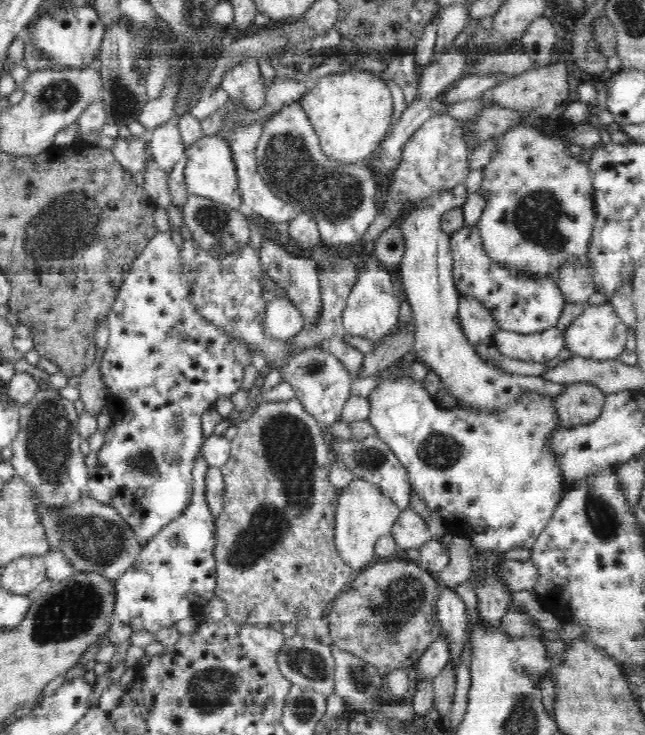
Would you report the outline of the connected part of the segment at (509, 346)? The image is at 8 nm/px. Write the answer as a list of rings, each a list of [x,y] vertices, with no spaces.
[[[556,326],[542,333],[520,334],[497,329],[493,334],[493,345],[500,353],[514,360],[546,363],[564,350],[564,336]]]

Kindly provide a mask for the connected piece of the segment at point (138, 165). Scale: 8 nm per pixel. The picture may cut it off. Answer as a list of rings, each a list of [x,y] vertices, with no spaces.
[[[140,138],[118,139],[111,152],[116,161],[134,175],[144,173],[151,156],[150,145]]]

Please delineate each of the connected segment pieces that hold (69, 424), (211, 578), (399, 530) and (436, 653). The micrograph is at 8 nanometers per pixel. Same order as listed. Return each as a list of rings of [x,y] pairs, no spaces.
[[[39,391],[30,402],[22,406],[19,412],[20,430],[12,445],[11,463],[15,474],[24,478],[38,494],[38,499],[50,507],[64,506],[66,502],[76,502],[85,496],[85,489],[89,482],[89,469],[85,464],[85,456],[80,452],[83,436],[77,429],[79,414],[74,402],[52,391]]]
[[[202,448],[198,450],[192,471],[190,504],[174,517],[141,549],[136,562],[115,579],[114,619],[132,627],[134,632],[156,632],[172,628],[180,620],[192,617],[194,608],[206,605],[216,589],[216,557],[213,556],[215,517],[206,502],[206,472],[209,469]]]
[[[406,507],[395,522],[391,535],[395,538],[400,552],[409,549],[420,549],[428,540],[434,538],[433,531],[422,515]]]
[[[441,634],[440,637],[430,645],[422,654],[416,666],[416,680],[430,679],[442,673],[448,666],[452,654],[452,644],[448,643],[446,635]]]

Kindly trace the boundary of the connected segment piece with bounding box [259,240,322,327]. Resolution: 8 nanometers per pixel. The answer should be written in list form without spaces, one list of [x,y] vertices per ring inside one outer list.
[[[266,240],[260,250],[260,263],[266,270],[271,282],[275,282],[280,288],[284,288],[287,299],[298,308],[303,318],[303,325],[312,326],[316,324],[320,312],[322,312],[321,284],[319,279],[319,264],[313,260],[304,260],[298,256],[292,256],[286,248],[280,244],[274,244]]]

